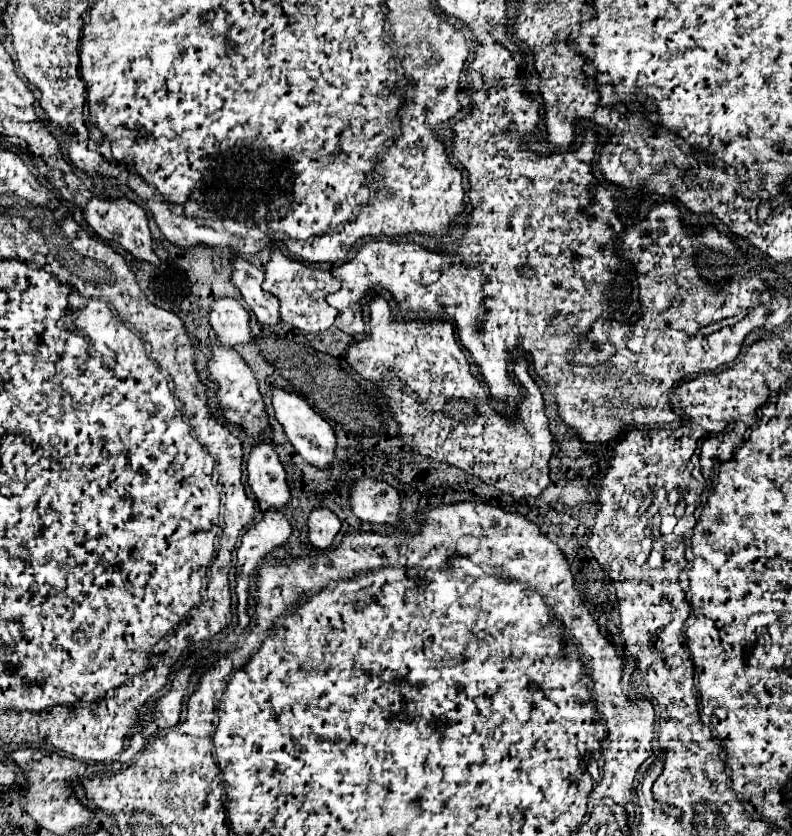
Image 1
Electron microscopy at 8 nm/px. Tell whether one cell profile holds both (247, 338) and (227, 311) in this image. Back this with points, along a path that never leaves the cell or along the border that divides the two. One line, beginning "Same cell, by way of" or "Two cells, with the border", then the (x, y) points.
Same cell, by way of (241, 323)

